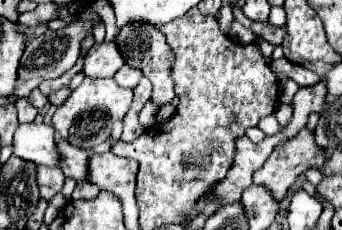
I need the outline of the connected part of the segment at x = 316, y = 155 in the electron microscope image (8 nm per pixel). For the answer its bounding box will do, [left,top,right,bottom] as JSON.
[253,129,325,201]

